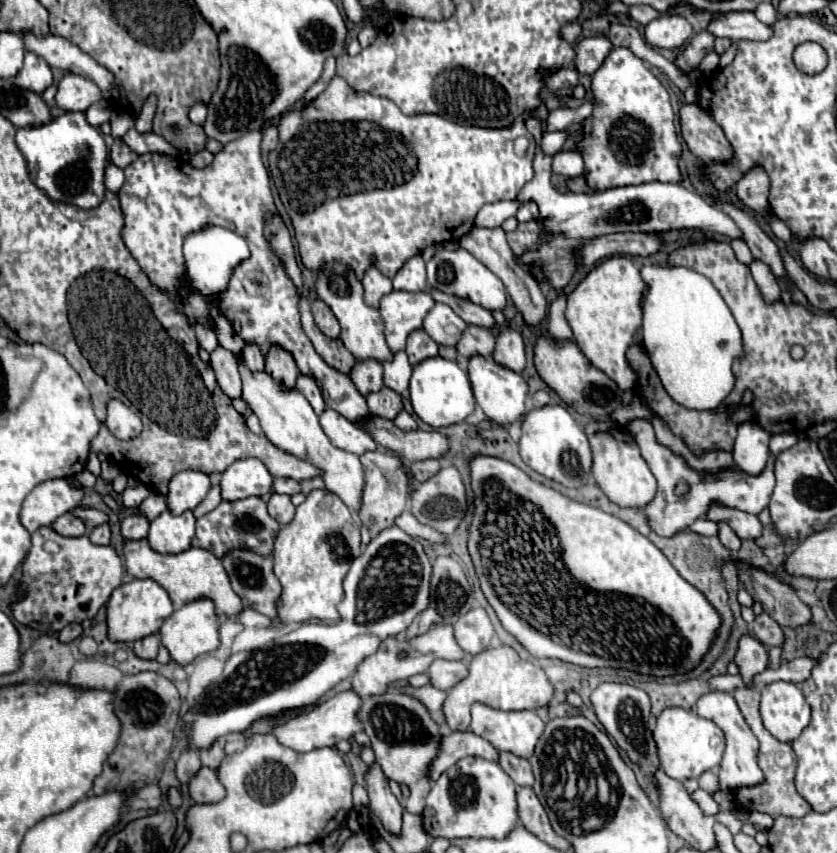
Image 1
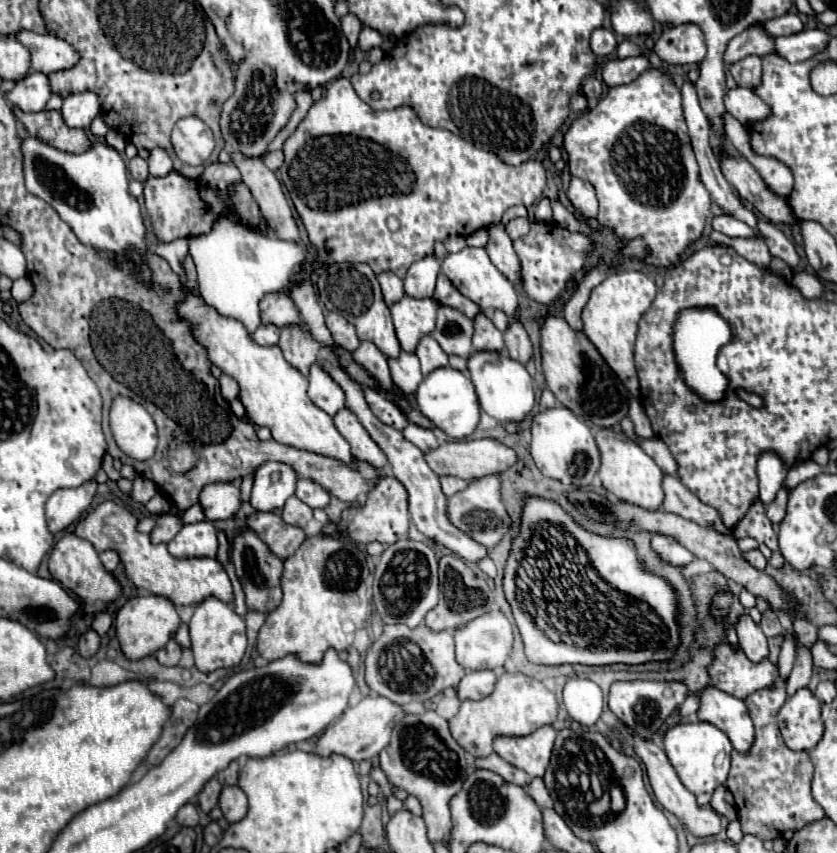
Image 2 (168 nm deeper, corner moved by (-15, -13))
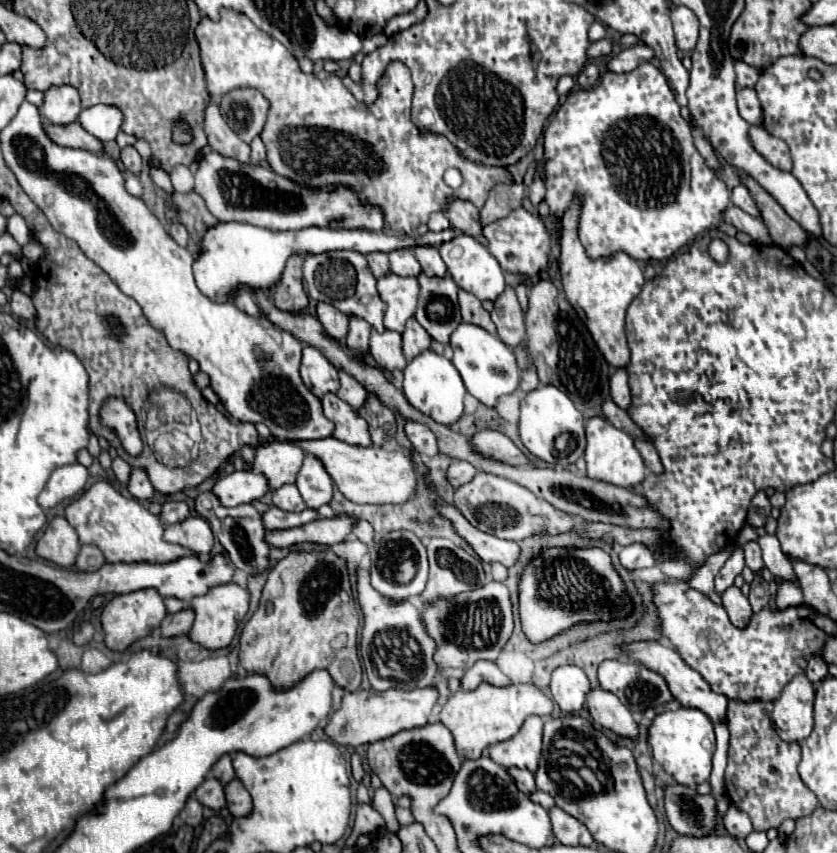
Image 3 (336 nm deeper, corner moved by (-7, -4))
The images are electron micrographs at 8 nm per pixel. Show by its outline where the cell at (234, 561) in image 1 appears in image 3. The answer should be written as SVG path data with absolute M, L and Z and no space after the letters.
M201 492L195 498L195 512L211 524L215 538L219 538L227 556L231 558L231 562L235 562L235 566L239 570L243 570L247 574L257 574L267 568L271 548L267 546L267 542L263 542L265 526L263 526L261 514L255 510L253 504L241 504L235 508L227 508L219 502L219 498L213 492Z

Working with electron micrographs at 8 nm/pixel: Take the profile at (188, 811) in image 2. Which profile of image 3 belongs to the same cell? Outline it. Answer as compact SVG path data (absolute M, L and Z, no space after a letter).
M191 796L189 800L187 800L187 806L183 808L183 812L179 814L181 816L181 820L185 822L185 824L189 824L189 826L199 826L201 822L203 822L203 806L197 802L197 798L195 796Z

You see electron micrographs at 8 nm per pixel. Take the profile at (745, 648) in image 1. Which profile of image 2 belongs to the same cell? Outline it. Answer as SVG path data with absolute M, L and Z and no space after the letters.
M743 615L741 621L737 623L737 635L739 635L739 645L749 661L761 663L763 659L769 657L767 637L763 635L761 627L751 621L749 615Z

